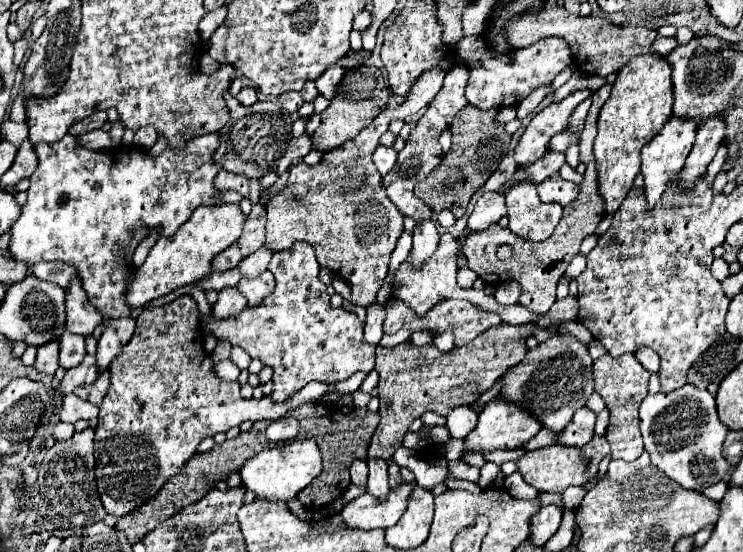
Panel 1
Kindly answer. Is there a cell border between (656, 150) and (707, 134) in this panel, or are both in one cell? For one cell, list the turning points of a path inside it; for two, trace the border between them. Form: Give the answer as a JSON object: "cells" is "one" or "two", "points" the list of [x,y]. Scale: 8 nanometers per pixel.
{"cells":"two","points":[[679,175],[679,173],[682,171],[683,165],[686,163],[686,158],[690,155],[691,149],[693,148],[699,125]]}

